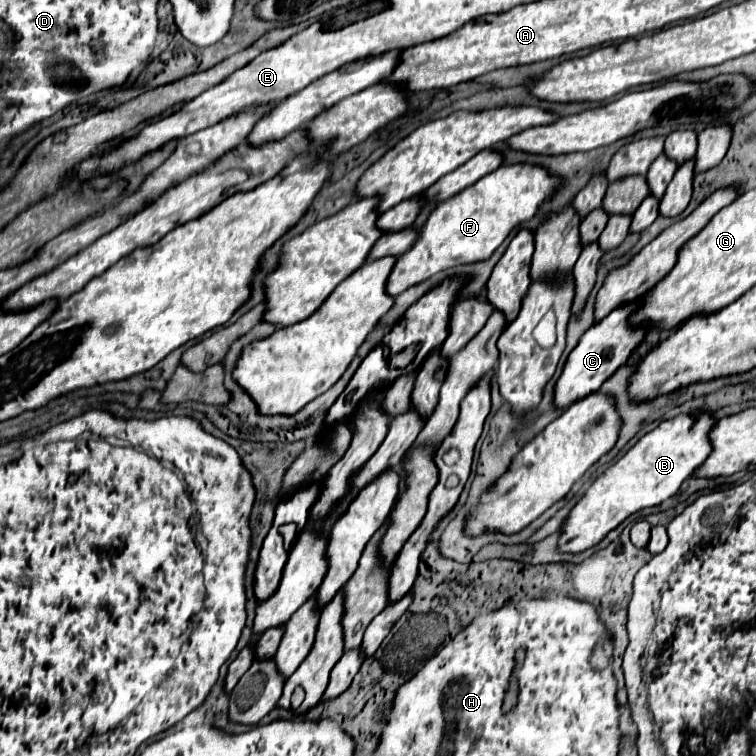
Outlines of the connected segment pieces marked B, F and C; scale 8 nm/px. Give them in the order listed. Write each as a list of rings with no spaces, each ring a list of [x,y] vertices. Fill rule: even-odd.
[[[700,413],[678,415],[660,423],[654,431],[646,433],[622,459],[608,467],[578,499],[568,519],[560,525],[558,551],[576,555],[592,549],[632,513],[670,499],[680,489],[682,481],[688,479],[712,451],[708,433],[716,421],[710,415],[698,415]]]
[[[504,165],[478,179],[472,187],[466,187],[466,191],[438,203],[426,223],[418,229],[420,239],[416,239],[416,243],[396,259],[386,281],[386,293],[396,297],[434,273],[488,259],[516,225],[528,221],[536,213],[536,207],[554,193],[558,183],[560,181],[550,177],[544,167]]]
[[[628,303],[624,307],[618,307],[608,317],[604,317],[600,323],[594,323],[578,341],[578,345],[572,349],[572,353],[566,359],[564,371],[554,387],[554,405],[558,409],[568,409],[572,403],[588,397],[590,393],[596,393],[602,383],[620,367],[626,363],[632,349],[642,341],[646,335],[646,329],[630,329],[628,327],[628,315],[636,311],[636,303]]]

